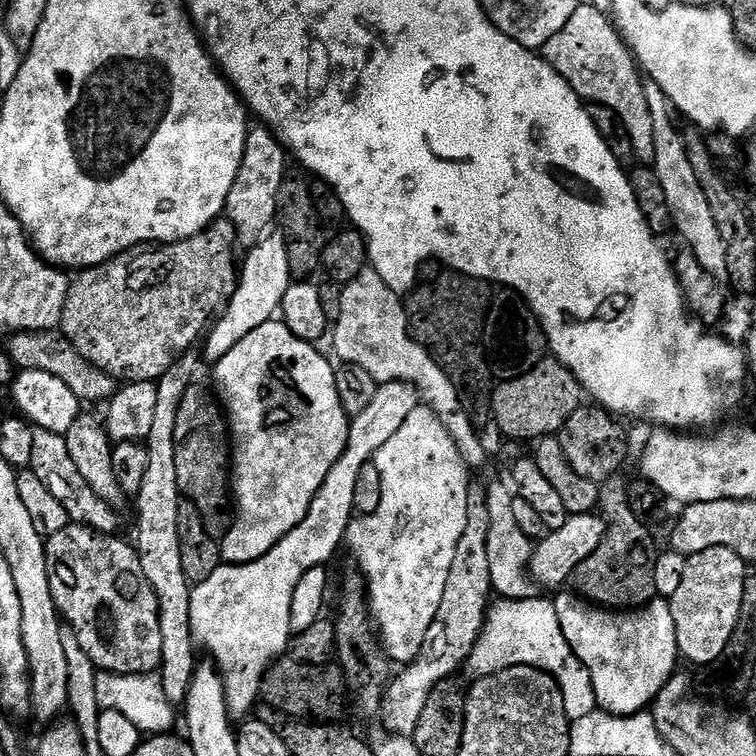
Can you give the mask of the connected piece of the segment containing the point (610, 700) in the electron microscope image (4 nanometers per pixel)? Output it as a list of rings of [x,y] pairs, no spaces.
[[[572,590],[557,591],[554,603],[566,642],[590,674],[597,705],[613,716],[643,713],[677,671],[678,642],[671,603],[656,598],[643,608],[609,610],[588,603]]]

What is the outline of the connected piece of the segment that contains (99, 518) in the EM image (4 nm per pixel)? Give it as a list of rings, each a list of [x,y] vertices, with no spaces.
[[[33,427],[32,434],[34,452],[29,469],[46,485],[46,490],[50,490],[50,494],[54,494],[54,498],[58,498],[58,502],[62,502],[69,521],[73,524],[82,524],[85,528],[92,528],[95,532],[119,533],[121,531],[119,529],[120,520],[116,517],[116,510],[104,500],[100,500],[98,494],[94,494],[94,490],[90,490],[86,478],[82,478],[82,474],[78,474],[78,466],[74,466],[74,458],[70,458],[63,435],[38,427]]]

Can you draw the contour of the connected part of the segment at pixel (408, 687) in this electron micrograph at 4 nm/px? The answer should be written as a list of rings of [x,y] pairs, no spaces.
[[[469,487],[466,530],[462,530],[462,538],[458,538],[454,562],[450,562],[450,574],[446,574],[446,590],[442,590],[442,602],[438,602],[438,614],[434,614],[434,622],[430,622],[426,638],[416,657],[409,664],[403,665],[397,676],[395,673],[394,679],[384,690],[378,719],[384,723],[385,733],[415,737],[418,718],[422,718],[426,698],[430,698],[437,684],[455,677],[452,675],[467,665],[468,656],[480,633],[484,631],[486,617],[490,612],[488,595],[493,595],[494,592],[490,578],[489,530],[490,514],[485,489]]]

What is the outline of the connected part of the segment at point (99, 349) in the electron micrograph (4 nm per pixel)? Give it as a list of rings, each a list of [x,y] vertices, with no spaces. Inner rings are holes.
[[[221,218],[196,236],[177,240],[174,244],[128,248],[105,264],[85,268],[77,275],[80,277],[77,280],[75,277],[68,285],[59,331],[76,347],[78,354],[82,354],[82,358],[106,370],[106,374],[116,377],[117,381],[155,382],[170,370],[177,356],[189,351],[195,345],[192,343],[209,331],[210,321],[234,294],[238,283],[238,256],[236,260],[232,253],[235,244],[238,244],[236,227],[226,218]]]

